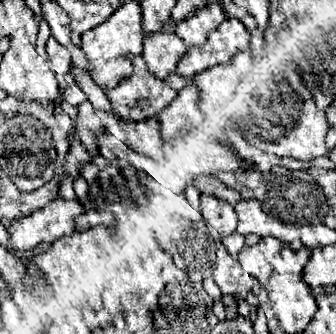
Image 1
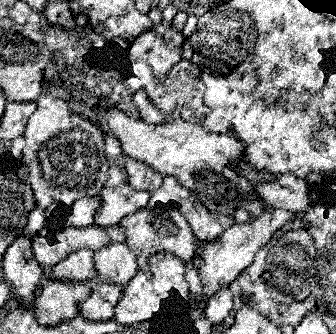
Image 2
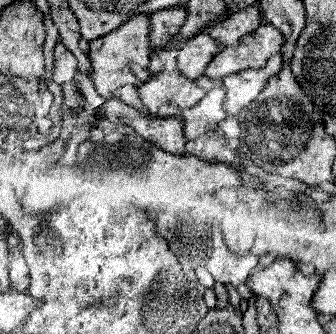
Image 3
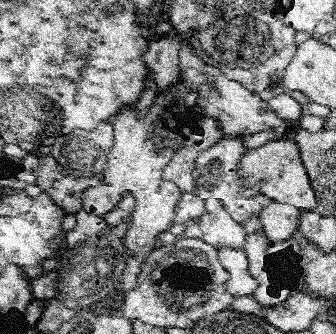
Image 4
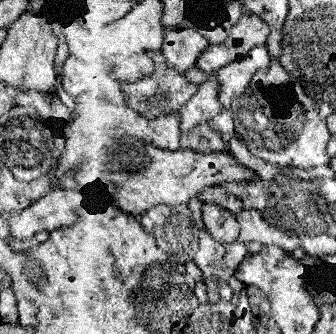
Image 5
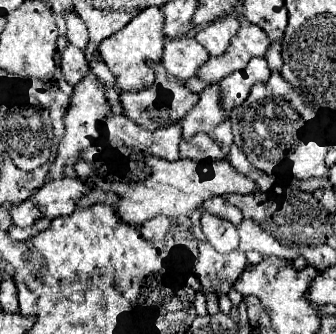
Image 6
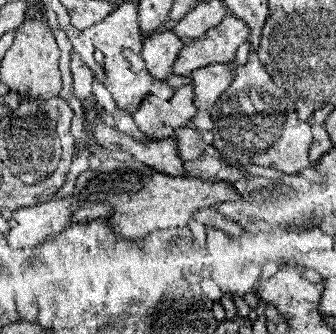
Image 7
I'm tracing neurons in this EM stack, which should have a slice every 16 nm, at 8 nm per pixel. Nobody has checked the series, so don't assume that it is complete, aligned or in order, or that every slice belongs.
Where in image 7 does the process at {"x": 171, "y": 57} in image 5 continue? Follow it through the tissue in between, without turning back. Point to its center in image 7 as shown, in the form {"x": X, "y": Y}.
{"x": 160, "y": 51}

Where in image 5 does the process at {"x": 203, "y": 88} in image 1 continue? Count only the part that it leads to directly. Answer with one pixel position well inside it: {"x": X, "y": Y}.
{"x": 233, "y": 79}

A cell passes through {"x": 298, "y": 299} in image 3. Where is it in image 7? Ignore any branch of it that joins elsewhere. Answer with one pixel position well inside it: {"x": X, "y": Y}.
{"x": 295, "y": 295}

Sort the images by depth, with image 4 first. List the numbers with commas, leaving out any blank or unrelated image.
4, 2, 6, 5, 1, 3, 7

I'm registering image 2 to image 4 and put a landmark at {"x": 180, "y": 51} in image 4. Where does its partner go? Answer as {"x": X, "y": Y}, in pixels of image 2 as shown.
{"x": 289, "y": 210}

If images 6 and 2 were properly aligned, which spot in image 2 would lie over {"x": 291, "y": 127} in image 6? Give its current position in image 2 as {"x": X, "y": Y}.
{"x": 51, "y": 152}

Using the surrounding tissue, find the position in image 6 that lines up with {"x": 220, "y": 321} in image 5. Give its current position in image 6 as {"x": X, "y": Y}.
{"x": 219, "y": 332}

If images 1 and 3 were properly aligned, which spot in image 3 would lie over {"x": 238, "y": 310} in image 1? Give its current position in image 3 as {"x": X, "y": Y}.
{"x": 229, "y": 301}

